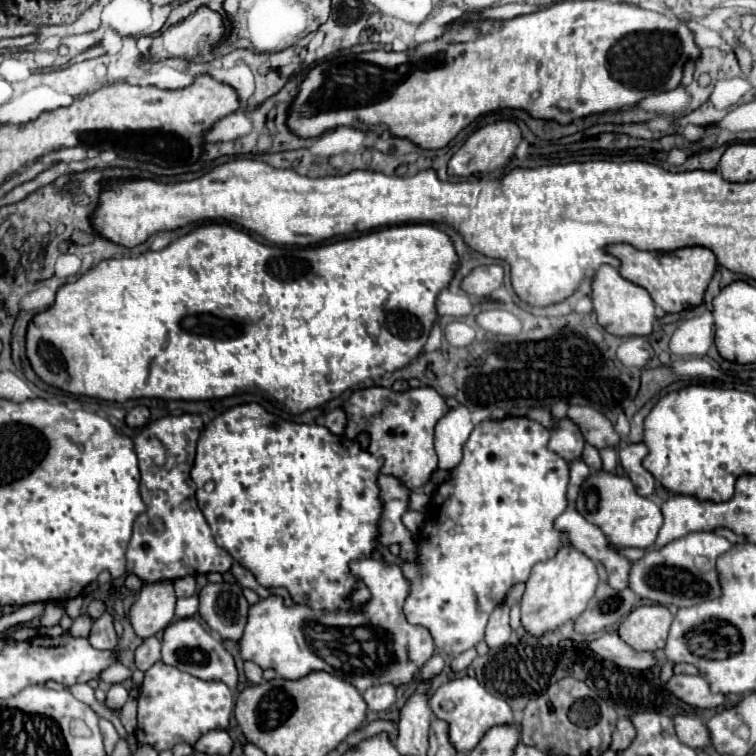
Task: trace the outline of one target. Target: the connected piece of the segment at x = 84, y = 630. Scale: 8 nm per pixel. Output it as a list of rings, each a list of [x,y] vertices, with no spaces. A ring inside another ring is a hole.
[[[78,616],[78,618],[74,620],[74,624],[70,626],[68,632],[70,632],[74,638],[86,638],[86,636],[90,634],[90,628],[92,628],[90,616]]]

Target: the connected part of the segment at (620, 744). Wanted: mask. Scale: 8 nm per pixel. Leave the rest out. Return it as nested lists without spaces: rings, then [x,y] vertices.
[[[620,718],[618,724],[616,724],[616,730],[612,734],[610,748],[614,752],[622,752],[622,750],[626,750],[632,744],[634,738],[636,738],[636,728],[632,726],[632,720],[630,718]]]

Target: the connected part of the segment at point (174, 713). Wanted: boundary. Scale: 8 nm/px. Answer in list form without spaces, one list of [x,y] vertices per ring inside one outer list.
[[[156,662],[146,674],[144,682],[140,686],[140,696],[138,696],[138,728],[136,728],[136,738],[142,744],[154,746],[158,752],[170,750],[174,744],[186,742],[186,744],[196,744],[200,736],[204,736],[210,730],[216,728],[228,728],[230,724],[230,714],[234,712],[234,694],[224,682],[206,682],[200,680],[188,672],[182,672],[174,666],[166,666],[164,662]]]

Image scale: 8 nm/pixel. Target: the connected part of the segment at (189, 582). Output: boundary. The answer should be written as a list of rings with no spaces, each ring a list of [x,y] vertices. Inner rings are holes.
[[[184,576],[180,580],[174,582],[174,590],[176,590],[176,596],[182,598],[182,596],[192,596],[196,592],[196,578],[194,576]]]

